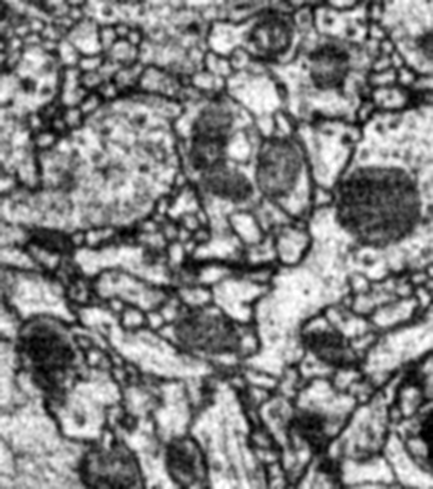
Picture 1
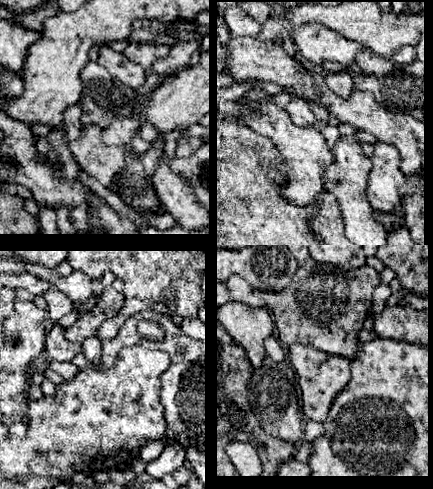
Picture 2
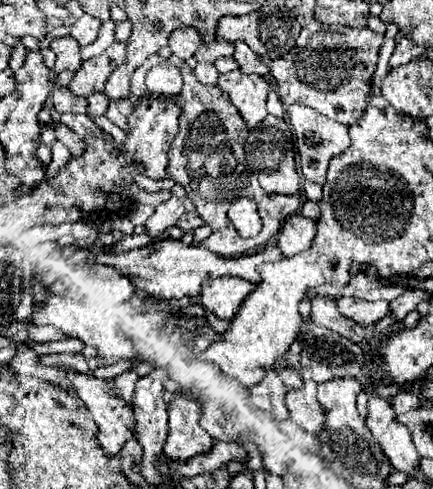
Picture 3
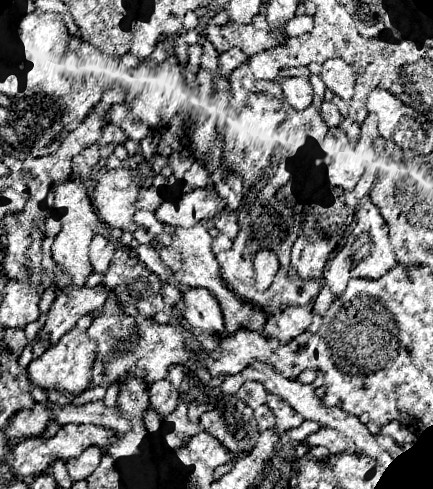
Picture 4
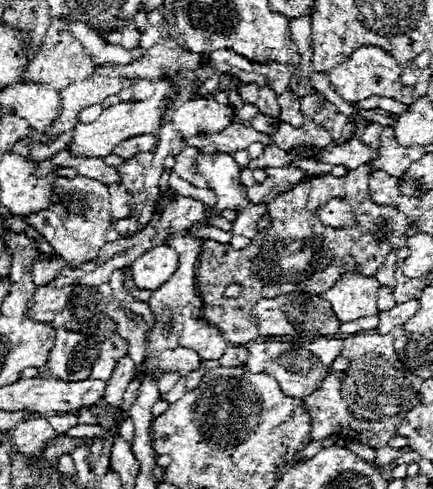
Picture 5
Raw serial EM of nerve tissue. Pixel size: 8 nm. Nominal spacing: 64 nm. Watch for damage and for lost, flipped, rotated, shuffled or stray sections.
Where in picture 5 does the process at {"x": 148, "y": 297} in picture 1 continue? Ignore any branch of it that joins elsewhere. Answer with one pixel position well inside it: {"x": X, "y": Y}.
{"x": 200, "y": 117}

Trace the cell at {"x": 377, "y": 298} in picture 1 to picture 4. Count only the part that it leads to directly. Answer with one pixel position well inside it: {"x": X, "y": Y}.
{"x": 287, "y": 419}

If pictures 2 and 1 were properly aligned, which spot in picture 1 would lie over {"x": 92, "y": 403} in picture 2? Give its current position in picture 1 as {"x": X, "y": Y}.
{"x": 104, "y": 153}

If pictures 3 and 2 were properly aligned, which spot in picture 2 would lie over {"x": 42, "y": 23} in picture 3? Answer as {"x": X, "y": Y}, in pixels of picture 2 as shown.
{"x": 38, "y": 276}

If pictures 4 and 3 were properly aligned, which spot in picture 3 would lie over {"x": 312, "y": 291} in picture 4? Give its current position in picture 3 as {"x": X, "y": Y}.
{"x": 299, "y": 194}

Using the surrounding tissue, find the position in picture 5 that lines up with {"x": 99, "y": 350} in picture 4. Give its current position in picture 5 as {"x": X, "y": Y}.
{"x": 59, "y": 204}

